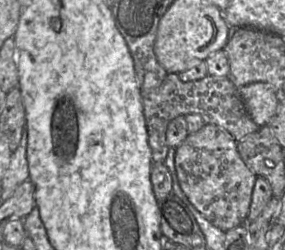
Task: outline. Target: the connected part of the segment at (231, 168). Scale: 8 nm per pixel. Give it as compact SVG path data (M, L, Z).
M204 124L197 132L188 134L176 148L175 171L187 199L186 205L198 210L212 225L223 232L247 225L257 176L241 159L237 141L228 131L214 124Z

